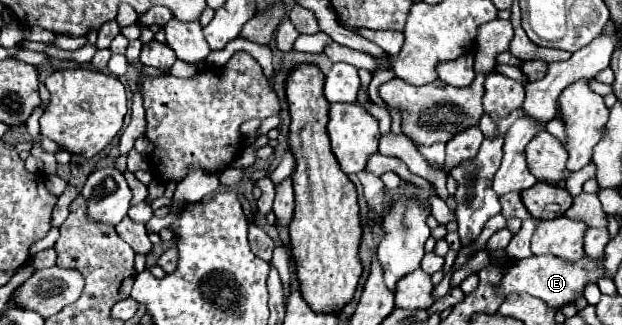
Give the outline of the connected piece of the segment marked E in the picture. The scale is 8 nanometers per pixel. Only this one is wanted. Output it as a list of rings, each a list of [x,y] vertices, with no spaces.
[[[532,255],[520,261],[506,261],[502,265],[504,277],[500,283],[500,291],[504,295],[508,293],[528,293],[532,297],[542,299],[552,309],[562,309],[570,303],[576,303],[578,297],[584,295],[584,287],[588,283],[598,283],[600,277],[606,275],[606,269],[602,263],[594,263],[588,255],[584,255],[578,263],[566,263],[564,259],[558,259],[556,255]]]

